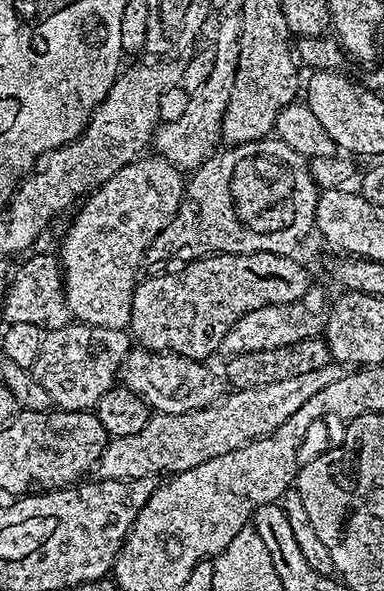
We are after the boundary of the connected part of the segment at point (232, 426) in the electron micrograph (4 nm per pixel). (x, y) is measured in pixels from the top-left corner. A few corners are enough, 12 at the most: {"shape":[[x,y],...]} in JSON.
{"shape":[[330,362],[109,442],[99,478],[194,469],[271,435],[345,374]]}

